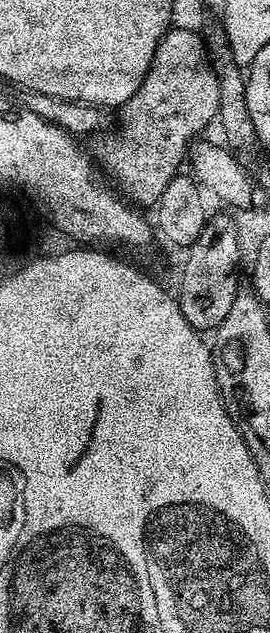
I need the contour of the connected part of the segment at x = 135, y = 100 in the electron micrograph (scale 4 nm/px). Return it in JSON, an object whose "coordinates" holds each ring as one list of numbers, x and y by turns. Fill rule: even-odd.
{"coordinates":[[171,27,163,36,162,40,156,46,156,54,150,63,150,72,144,78,144,82,140,86,140,90,136,90,136,94,132,94,132,98,128,98,128,102,123,104,120,109,122,115,122,125,118,128,118,133,115,136,110,136,98,148,98,156,96,152,96,160,100,165,101,171,116,185,117,191,121,193,125,199,129,200,135,206,141,206,143,209,150,210,157,205,158,199,164,194,164,190,168,186,168,182,172,182,172,178,179,175,180,169,188,156,188,149,192,141,202,132,210,123,214,124,218,115,218,107,220,106,220,86,217,85,216,74,206,57,205,42,198,32,186,29,178,29]]}

